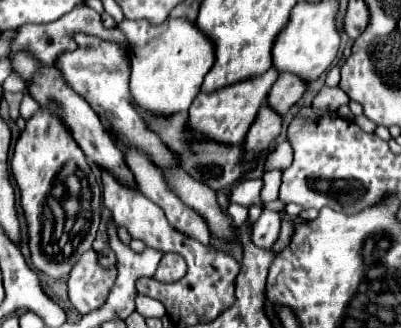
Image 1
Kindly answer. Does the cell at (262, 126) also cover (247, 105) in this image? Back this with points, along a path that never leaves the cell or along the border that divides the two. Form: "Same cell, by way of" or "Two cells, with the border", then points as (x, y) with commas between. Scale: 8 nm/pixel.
Two cells, with the border (242, 144), (244, 143), (245, 137), (247, 136), (247, 133), (249, 132), (249, 129), (251, 128), (253, 121), (256, 119), (259, 109), (263, 105)

